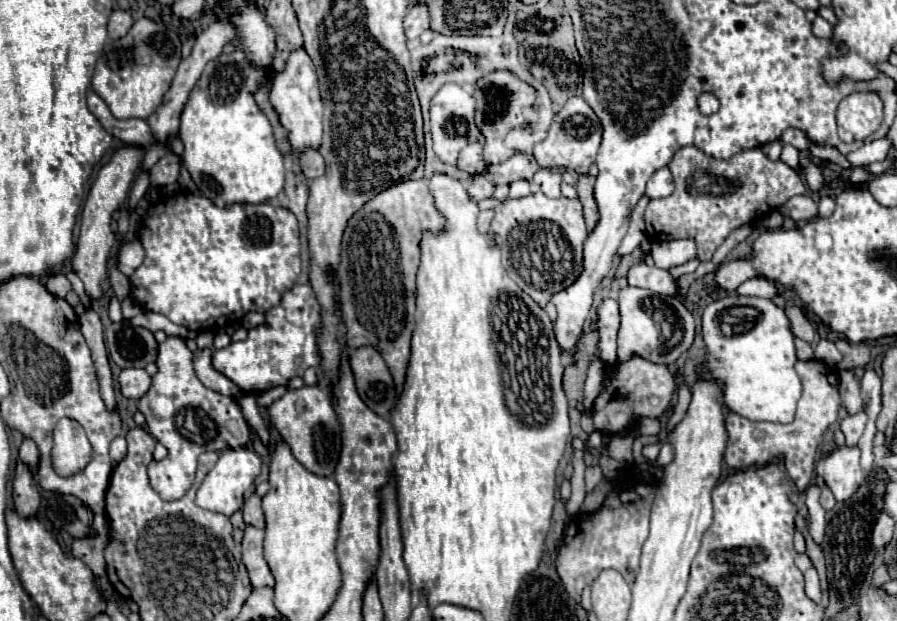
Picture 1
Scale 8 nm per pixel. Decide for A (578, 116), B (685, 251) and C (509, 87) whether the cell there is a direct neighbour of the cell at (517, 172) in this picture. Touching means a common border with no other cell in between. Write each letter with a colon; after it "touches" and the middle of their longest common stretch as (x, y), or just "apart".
A: touches (536, 160)
B: apart
C: touches (504, 161)

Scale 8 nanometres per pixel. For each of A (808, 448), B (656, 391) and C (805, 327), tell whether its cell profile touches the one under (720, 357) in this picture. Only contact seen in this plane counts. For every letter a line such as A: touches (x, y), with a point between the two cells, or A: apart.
A: touches (776, 421)
B: apart
C: touches (789, 323)

